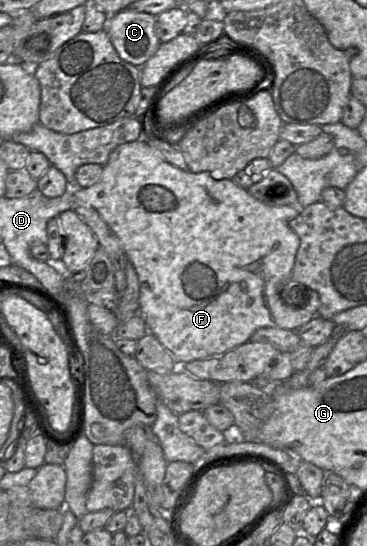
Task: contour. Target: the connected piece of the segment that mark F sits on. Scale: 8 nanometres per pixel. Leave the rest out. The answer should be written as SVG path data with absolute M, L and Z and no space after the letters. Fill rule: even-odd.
M146 138L116 147L110 153L97 183L89 187L73 189L75 205L94 208L120 239L128 261L133 264L138 274L139 314L144 318L148 332L152 333L173 354L174 360L178 363L218 357L248 342L252 335L261 328L272 327L296 331L318 315L320 307L318 292L291 280L296 254L300 246L300 239L290 226L290 222L299 214L297 205L269 206L254 198L247 189L238 186L232 180L216 180L209 172L193 173L177 168L159 156L148 144ZM294 297L304 305L308 301L312 309L296 309L293 303Z

